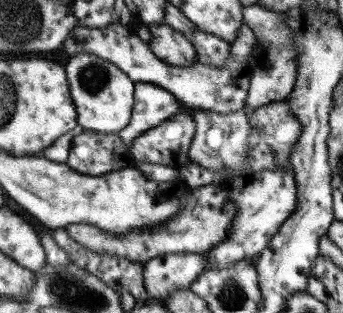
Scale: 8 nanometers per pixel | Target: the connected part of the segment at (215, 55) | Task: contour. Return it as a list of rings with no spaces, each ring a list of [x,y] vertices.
[[[195,30],[190,38],[195,50],[195,60],[211,66],[223,66],[229,57],[229,43],[201,30]]]

